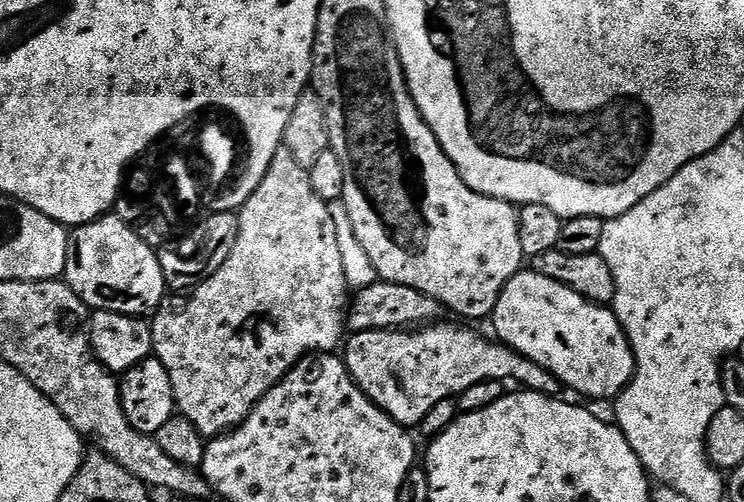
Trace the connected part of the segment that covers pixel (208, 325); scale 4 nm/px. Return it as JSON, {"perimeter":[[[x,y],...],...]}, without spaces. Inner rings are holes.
{"perimeter":[[[281,147],[274,154],[266,176],[258,186],[258,190],[248,192],[248,201],[238,210],[240,225],[238,226],[238,242],[234,242],[234,250],[230,250],[230,258],[210,274],[196,288],[187,294],[168,294],[151,317],[152,350],[155,359],[166,366],[166,374],[170,374],[170,386],[174,390],[174,398],[179,415],[185,416],[205,438],[215,438],[240,427],[245,418],[252,412],[254,405],[267,394],[275,384],[291,368],[309,354],[328,354],[341,347],[346,336],[346,305],[350,300],[350,289],[346,282],[346,274],[342,270],[342,254],[338,250],[338,234],[334,231],[334,218],[330,218],[329,201],[318,198],[314,194],[314,186],[308,177],[309,169],[298,166],[287,148]]]}

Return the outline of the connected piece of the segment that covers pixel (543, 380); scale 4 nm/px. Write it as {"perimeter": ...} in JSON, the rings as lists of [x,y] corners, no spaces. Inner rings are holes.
{"perimeter":[[[439,324],[423,330],[357,332],[349,335],[343,345],[342,359],[348,367],[348,373],[372,402],[394,422],[418,426],[426,414],[438,406],[438,402],[458,398],[470,390],[470,386],[483,380],[517,380],[520,383],[517,385],[534,392],[543,392],[545,396],[561,395],[560,381],[533,360],[527,360],[499,342],[483,340],[478,333],[468,328]]]}

